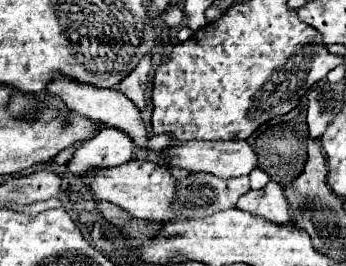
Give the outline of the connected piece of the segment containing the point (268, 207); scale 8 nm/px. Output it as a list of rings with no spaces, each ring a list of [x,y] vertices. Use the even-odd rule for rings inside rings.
[[[269,181],[263,189],[251,189],[237,201],[239,209],[253,211],[265,219],[271,219],[273,223],[289,223],[293,217],[293,207],[285,199],[285,191],[279,183]]]

